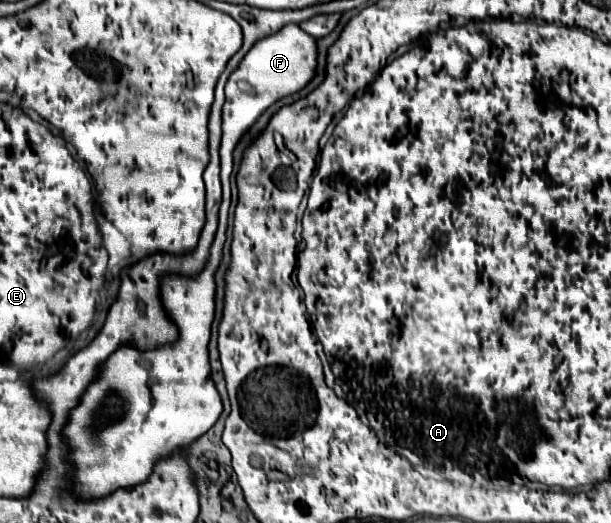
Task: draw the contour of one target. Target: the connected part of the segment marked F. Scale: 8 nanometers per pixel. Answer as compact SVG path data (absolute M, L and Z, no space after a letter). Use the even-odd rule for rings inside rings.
M288 24L276 34L270 34L258 40L250 52L242 58L238 70L228 78L226 84L226 102L222 108L222 188L224 198L220 206L218 230L228 226L228 208L230 208L230 174L232 174L232 152L242 140L242 136L256 124L256 120L278 100L300 92L314 76L318 66L318 48L316 38L306 34L298 24Z

